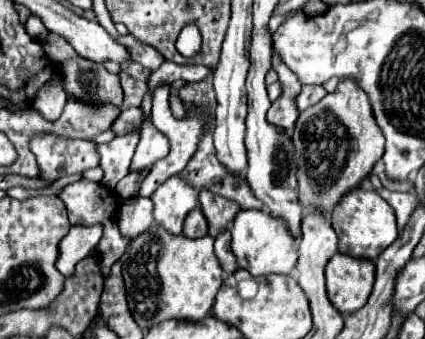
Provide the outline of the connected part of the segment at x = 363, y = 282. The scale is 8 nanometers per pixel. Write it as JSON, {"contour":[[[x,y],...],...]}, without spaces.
{"contour":[[[335,254],[325,266],[327,294],[341,314],[353,314],[369,300],[375,282],[375,266],[365,258]]]}

